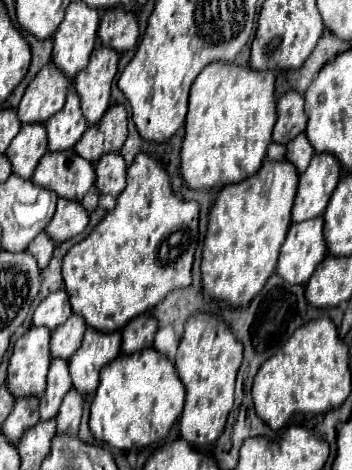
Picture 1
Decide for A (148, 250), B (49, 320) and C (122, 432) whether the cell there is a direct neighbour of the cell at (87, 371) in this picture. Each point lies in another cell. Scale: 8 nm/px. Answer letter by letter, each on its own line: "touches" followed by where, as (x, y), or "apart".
A: touches (102, 331)
B: apart
C: touches (99, 373)

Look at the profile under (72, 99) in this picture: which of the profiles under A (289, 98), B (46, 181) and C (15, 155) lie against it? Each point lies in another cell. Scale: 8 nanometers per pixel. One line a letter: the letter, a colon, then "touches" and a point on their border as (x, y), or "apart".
A: apart
B: touches (60, 151)
C: touches (46, 136)

